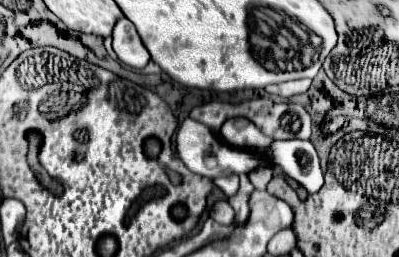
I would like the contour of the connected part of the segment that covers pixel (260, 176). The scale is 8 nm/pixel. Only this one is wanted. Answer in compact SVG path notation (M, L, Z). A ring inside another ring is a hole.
M261 168L261 170L255 170L253 174L249 174L249 180L251 180L251 184L253 184L257 190L265 190L271 178L273 178L271 168Z

